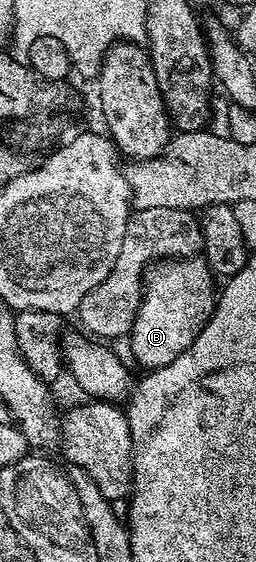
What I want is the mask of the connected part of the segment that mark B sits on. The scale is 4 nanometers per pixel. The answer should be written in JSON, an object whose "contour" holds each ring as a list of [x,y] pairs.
{"contour":[[[180,257],[152,262],[143,273],[143,298],[131,325],[131,355],[143,366],[154,369],[169,365],[173,357],[181,357],[189,345],[205,329],[215,311],[217,283],[203,257]]]}

